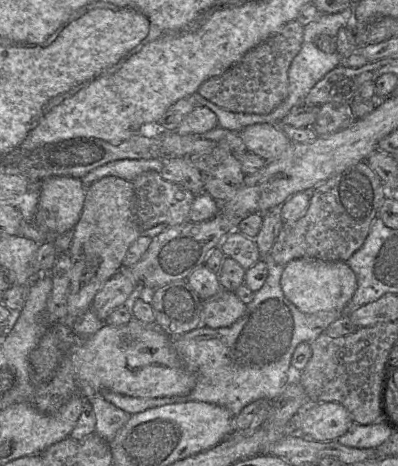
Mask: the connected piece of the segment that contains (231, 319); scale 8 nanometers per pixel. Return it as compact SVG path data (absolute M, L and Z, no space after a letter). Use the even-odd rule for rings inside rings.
M222 289L203 301L202 325L210 328L229 327L246 311L243 303L234 292Z

